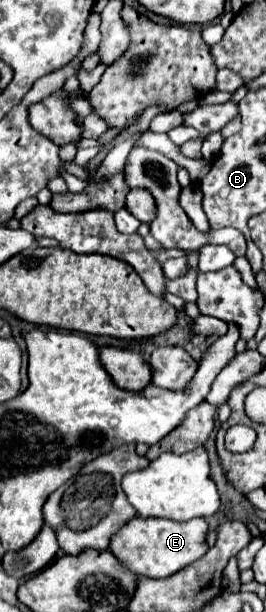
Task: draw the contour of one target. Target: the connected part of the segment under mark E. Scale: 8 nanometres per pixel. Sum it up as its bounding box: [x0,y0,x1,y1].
[109,515,207,577]

